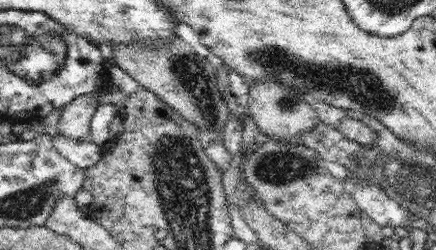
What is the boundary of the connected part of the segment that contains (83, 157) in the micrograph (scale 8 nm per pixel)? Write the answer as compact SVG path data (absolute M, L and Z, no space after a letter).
M59 131L52 133L52 145L70 163L86 170L104 159L104 149L94 142L82 139L74 140L61 135Z

